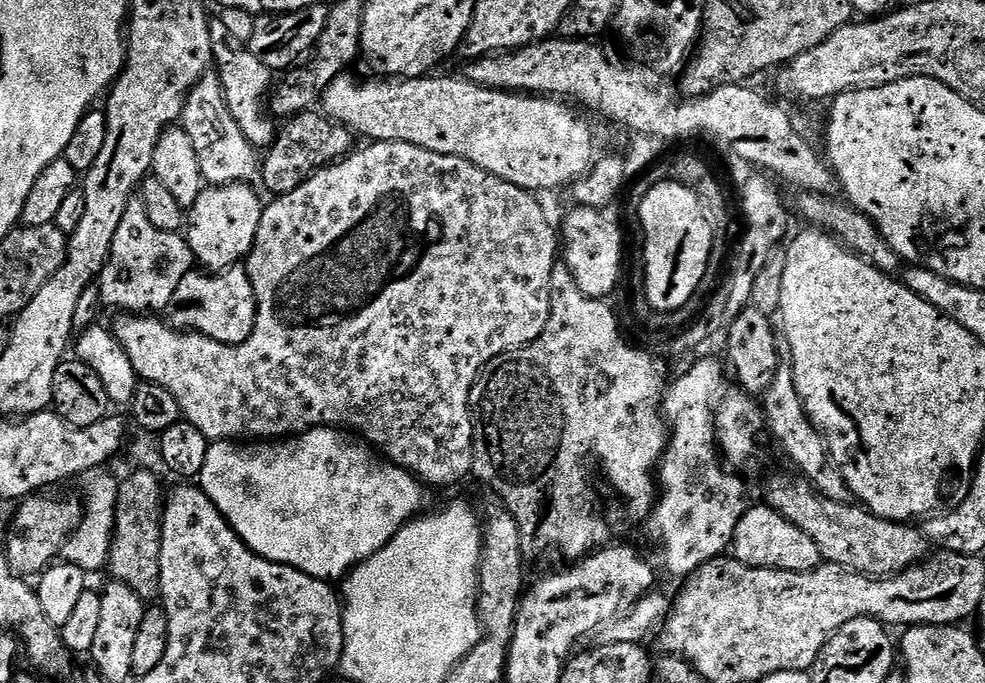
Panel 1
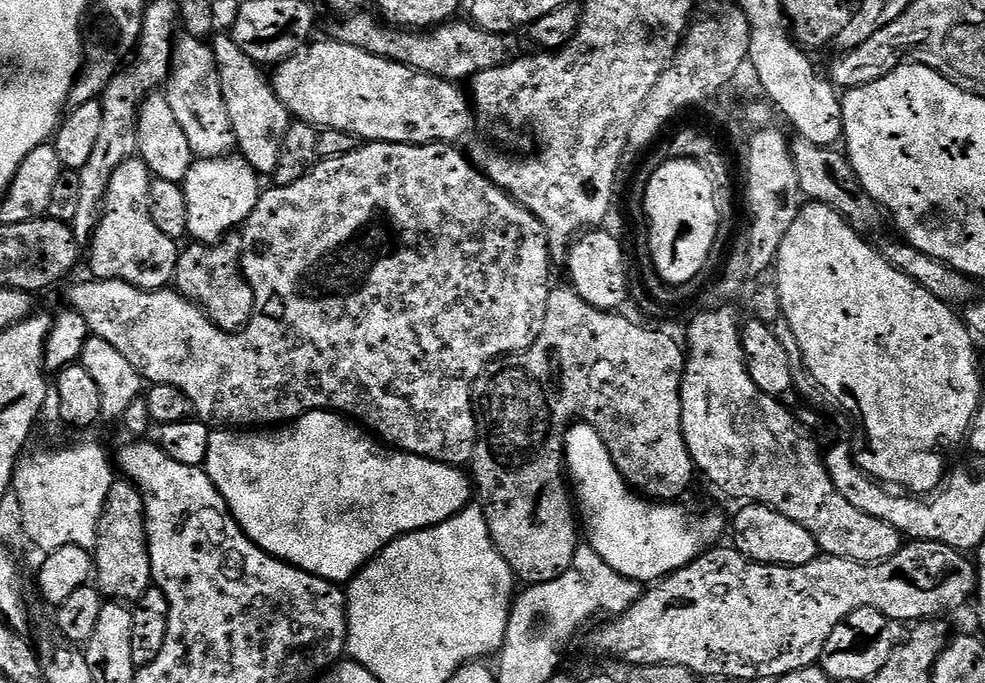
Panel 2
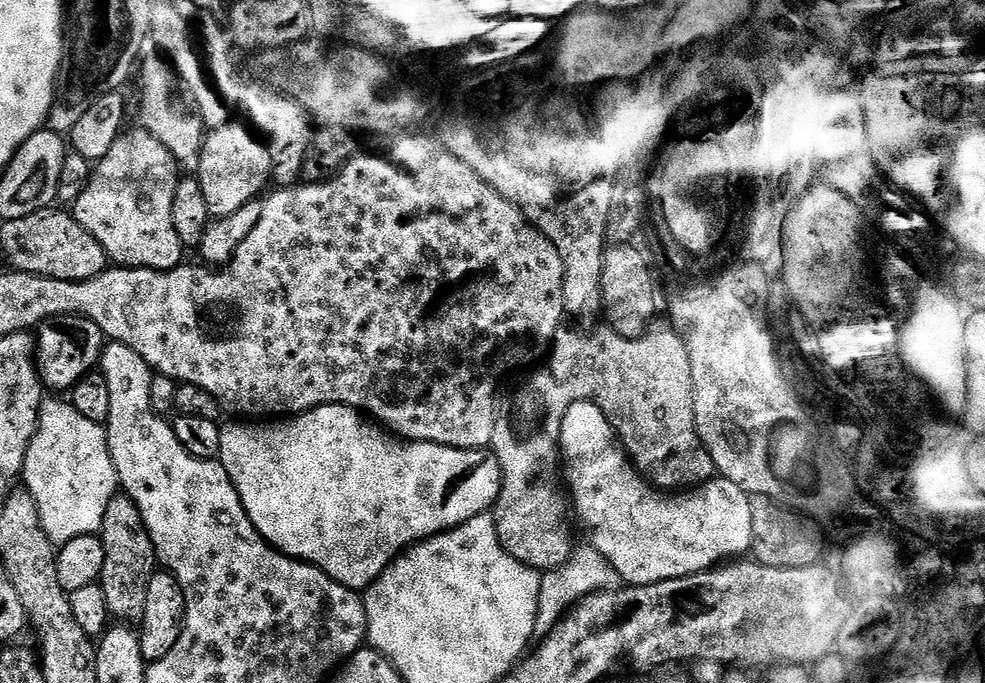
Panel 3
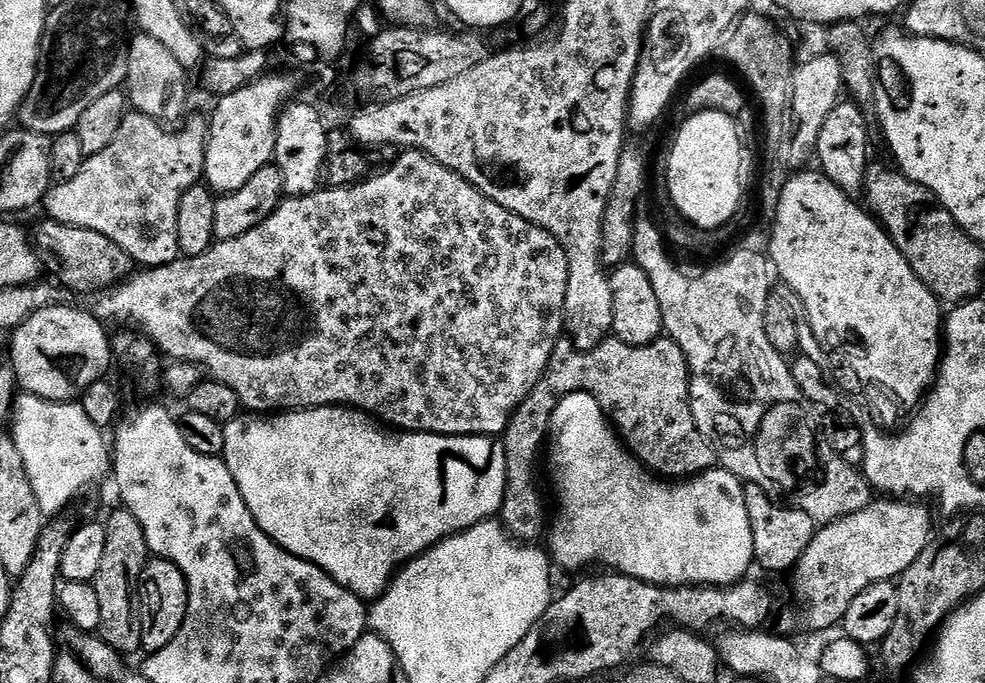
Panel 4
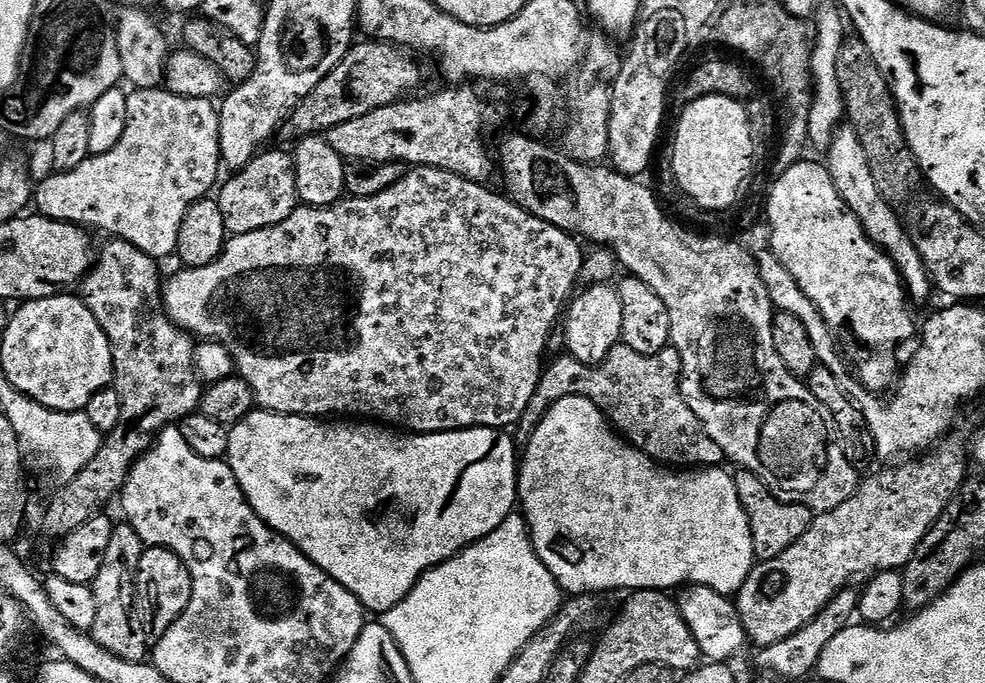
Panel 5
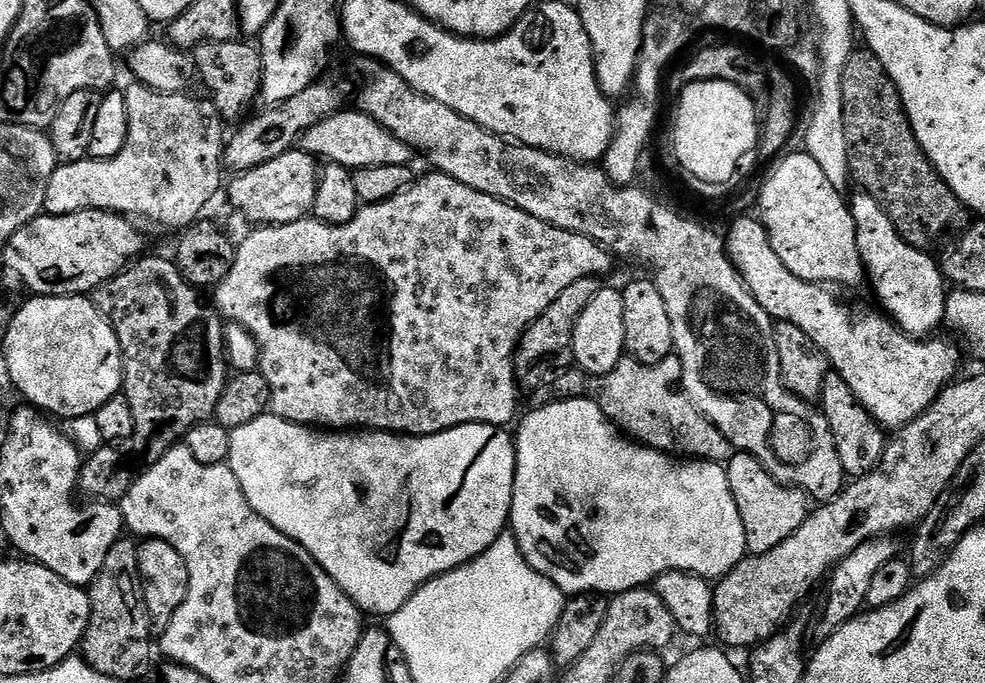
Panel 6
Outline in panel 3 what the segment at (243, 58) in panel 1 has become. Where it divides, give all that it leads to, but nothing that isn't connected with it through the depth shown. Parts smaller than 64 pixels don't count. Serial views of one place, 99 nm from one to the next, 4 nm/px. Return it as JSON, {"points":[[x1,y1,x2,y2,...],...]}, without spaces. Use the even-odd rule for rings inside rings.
{"points":[[251,82,238,92,238,104,244,107,247,123,258,133,270,154,272,163,271,179,280,186,292,186,301,179,304,159,310,156,314,144,314,121,308,111,294,98,259,82]]}

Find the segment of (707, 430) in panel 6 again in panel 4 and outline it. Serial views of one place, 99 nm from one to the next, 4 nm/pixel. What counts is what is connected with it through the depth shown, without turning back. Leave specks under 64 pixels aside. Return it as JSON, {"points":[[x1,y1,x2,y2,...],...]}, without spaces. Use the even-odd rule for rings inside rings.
{"points":[[562,338,550,354,544,376,532,387,528,397,512,413,508,428,502,434,506,450,506,490,498,516,505,529,521,542,536,542,545,535,544,500,536,485,536,463,542,456,536,453,536,440,547,441,552,427,552,415,561,398,575,392,590,394,602,406,621,441,630,449,633,456,653,473,664,478,687,478,698,476,717,467,716,447,700,433,694,422,692,402,688,398,688,363,682,350,670,338,661,338,646,346,630,346,615,338,604,340,598,346,583,352,575,348,571,340]]}

